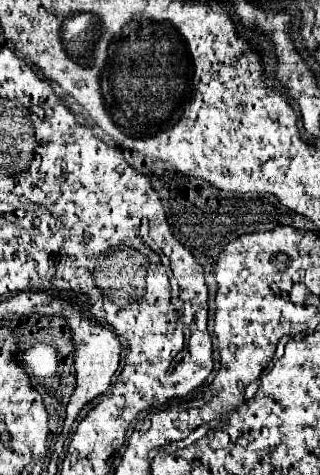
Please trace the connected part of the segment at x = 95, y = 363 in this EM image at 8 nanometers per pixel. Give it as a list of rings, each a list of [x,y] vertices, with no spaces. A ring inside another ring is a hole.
[[[73,311],[73,319],[69,319],[71,331],[73,331],[73,341],[75,341],[75,373],[77,373],[77,385],[75,385],[75,393],[71,395],[71,401],[66,407],[66,418],[64,421],[63,431],[71,432],[72,425],[76,420],[81,409],[95,399],[97,395],[105,393],[107,387],[111,385],[111,379],[119,367],[119,353],[121,353],[121,343],[119,337],[105,329],[103,325],[85,319],[81,313],[77,315],[77,311]]]

